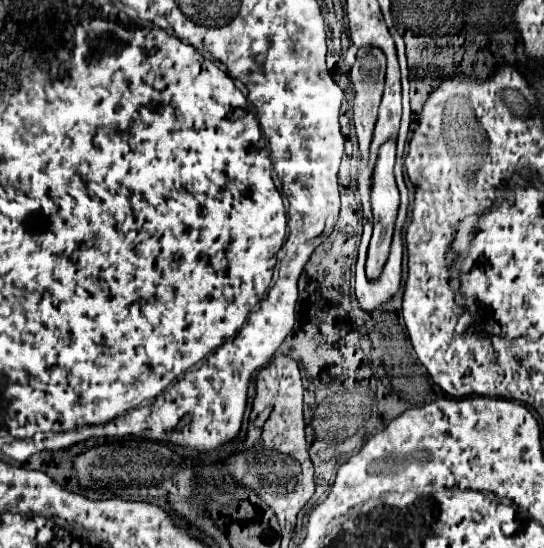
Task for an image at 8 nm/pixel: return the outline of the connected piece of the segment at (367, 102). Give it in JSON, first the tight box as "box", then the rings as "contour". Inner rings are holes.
{"box":[350,48,386,162],"contour":[[[360,48],[360,58],[350,70],[350,80],[354,84],[354,122],[360,142],[360,156],[368,162],[370,142],[378,118],[378,106],[384,90],[386,62],[378,48]]]}

